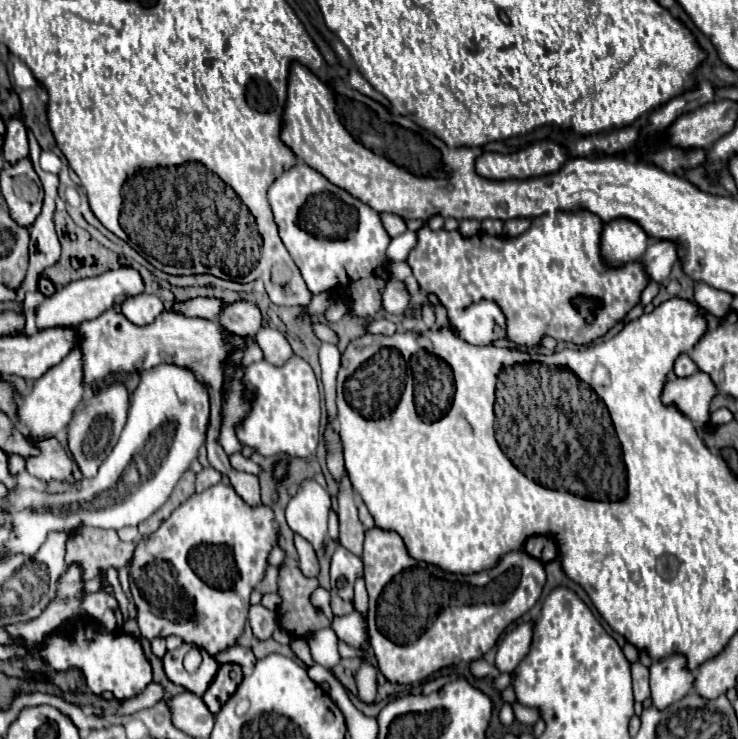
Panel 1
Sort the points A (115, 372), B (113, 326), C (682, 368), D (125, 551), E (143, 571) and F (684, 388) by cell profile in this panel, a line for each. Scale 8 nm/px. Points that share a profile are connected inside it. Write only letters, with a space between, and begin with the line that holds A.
A B
C
D
E
F

